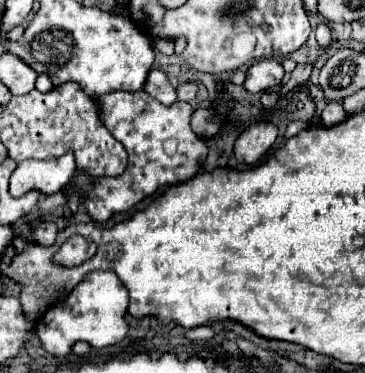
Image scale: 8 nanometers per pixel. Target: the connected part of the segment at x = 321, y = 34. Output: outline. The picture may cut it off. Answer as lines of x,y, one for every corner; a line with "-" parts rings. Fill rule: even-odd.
318,24
316,26
315,36
322,48
326,48
332,42
332,30
326,24

